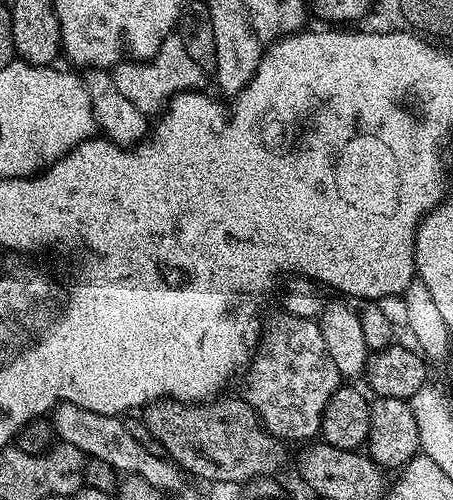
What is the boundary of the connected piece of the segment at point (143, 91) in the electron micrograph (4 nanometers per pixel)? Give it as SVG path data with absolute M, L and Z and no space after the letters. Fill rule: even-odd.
M177 33L167 36L165 41L161 41L161 49L149 60L142 63L132 63L130 61L119 63L110 68L110 74L116 85L118 92L131 101L137 109L146 113L162 112L165 101L170 100L172 95L180 95L182 91L193 91L202 88L204 85L205 72L189 53L185 53L181 37Z

